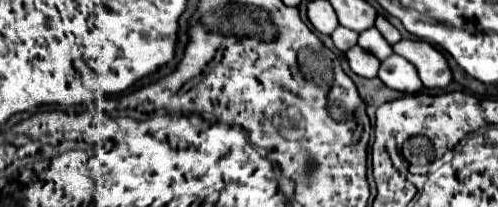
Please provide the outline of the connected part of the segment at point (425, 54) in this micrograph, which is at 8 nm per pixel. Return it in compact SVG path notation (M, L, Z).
M402 39L394 45L394 53L416 67L426 89L444 89L452 81L446 57L426 41Z

